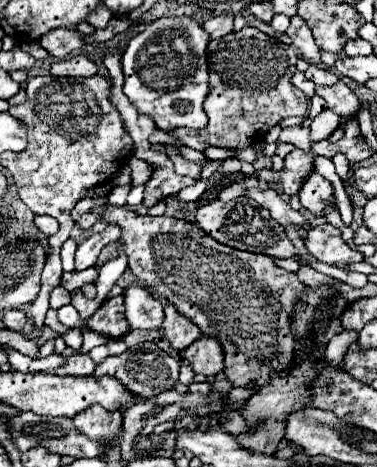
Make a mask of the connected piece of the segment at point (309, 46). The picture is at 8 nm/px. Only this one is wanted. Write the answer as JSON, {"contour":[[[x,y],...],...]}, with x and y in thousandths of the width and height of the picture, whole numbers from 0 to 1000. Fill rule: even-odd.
{"contour":[[[775,39],[769,60],[759,73],[775,81],[775,94],[796,107],[796,116],[822,133],[822,137],[849,137],[854,128],[854,107],[833,90],[833,77],[822,73],[822,60],[801,47],[801,39]]]}

